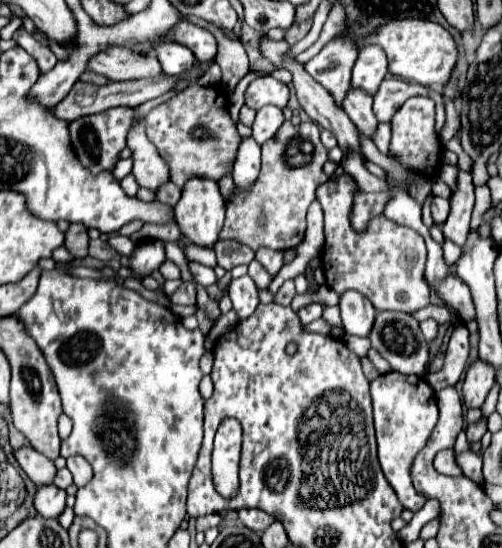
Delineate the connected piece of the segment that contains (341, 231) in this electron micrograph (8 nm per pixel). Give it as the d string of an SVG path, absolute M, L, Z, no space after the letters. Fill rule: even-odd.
M342 174L334 182L328 182L316 190L316 200L324 210L324 276L326 284L336 292L344 294L346 290L356 290L364 294L376 310L400 310L414 312L430 304L430 288L424 280L426 264L426 244L420 234L412 228L398 226L384 216L376 218L364 234L356 234L350 224L350 206L358 186L348 176ZM330 186L330 188L328 188Z

